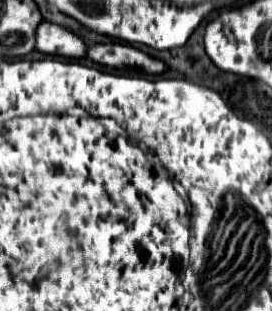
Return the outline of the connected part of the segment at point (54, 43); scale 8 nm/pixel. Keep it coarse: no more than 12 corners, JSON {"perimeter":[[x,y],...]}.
{"perimeter":[[43,21],[37,51],[83,59],[87,45],[73,31]]}

